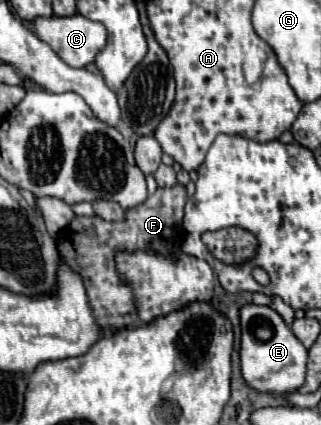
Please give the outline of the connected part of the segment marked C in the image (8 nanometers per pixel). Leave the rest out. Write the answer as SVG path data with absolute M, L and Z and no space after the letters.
M50 16L50 18L34 18L34 30L38 38L42 38L68 66L84 68L94 62L98 50L102 50L106 42L106 28L100 22L88 20L84 16Z

